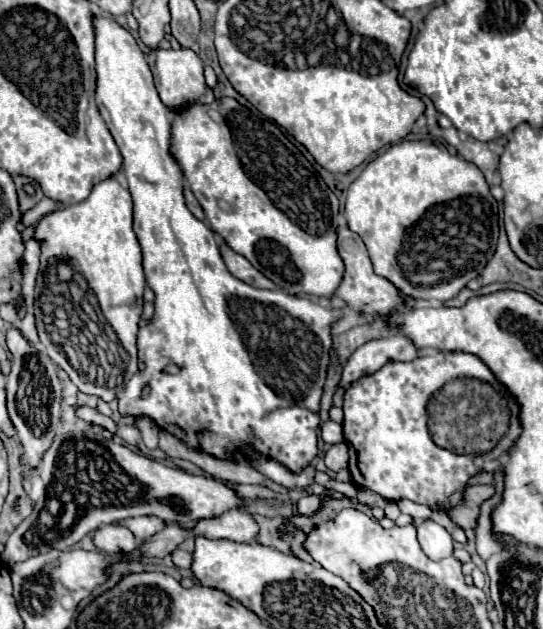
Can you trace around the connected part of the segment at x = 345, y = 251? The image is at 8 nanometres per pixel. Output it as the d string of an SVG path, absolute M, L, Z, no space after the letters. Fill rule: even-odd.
M348 227L338 229L338 251L340 251L340 257L344 259L346 273L344 273L344 279L342 279L336 295L342 297L350 309L360 311L360 313L388 315L392 309L398 307L400 299L398 299L396 287L392 287L392 283L388 283L384 277L380 277L372 271L372 263L370 263L364 241L354 231L350 231Z

